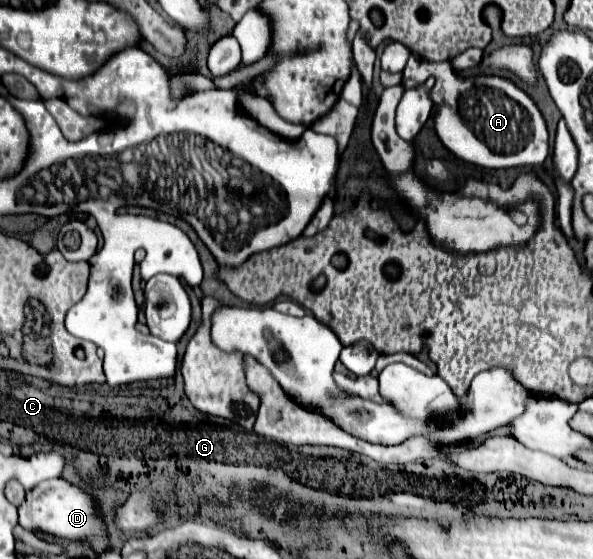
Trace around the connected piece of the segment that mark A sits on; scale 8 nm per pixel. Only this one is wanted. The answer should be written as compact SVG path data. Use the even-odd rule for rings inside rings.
M410 55L404 71L404 89L420 87L430 75L436 83L430 89L434 103L434 131L442 145L458 159L484 167L484 169L508 169L524 165L542 165L548 157L550 141L546 121L532 101L514 81L498 75L454 75L450 63L436 63Z

